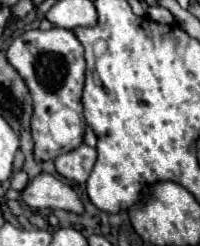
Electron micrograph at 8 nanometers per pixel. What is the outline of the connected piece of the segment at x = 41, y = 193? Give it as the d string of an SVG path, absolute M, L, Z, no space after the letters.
M38 174L36 178L32 178L28 182L28 186L22 190L20 200L26 202L30 208L38 210L38 208L60 208L60 210L68 210L68 212L76 212L82 214L84 212L84 204L80 200L80 196L62 180L54 178L52 174Z

